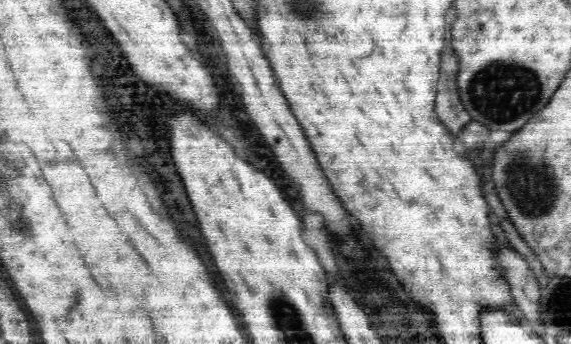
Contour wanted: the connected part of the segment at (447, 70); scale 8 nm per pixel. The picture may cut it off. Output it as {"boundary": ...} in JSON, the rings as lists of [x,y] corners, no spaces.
{"boundary":[[[444,48],[441,51],[440,77],[435,101],[437,116],[456,137],[471,122],[470,114],[463,106],[462,96],[459,95],[457,78],[461,62],[454,48]]]}

